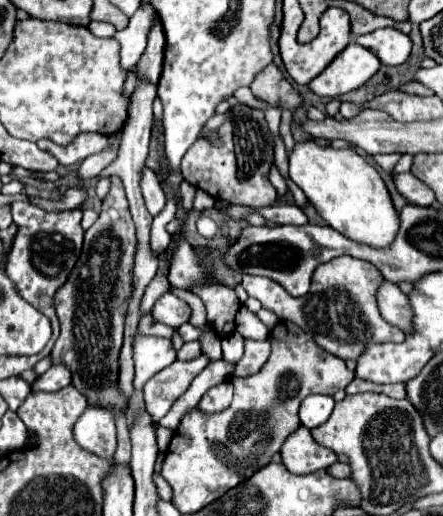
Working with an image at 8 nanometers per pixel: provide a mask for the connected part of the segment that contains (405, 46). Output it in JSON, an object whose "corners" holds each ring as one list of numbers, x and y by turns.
{"corners":[[381,28,371,34,355,36,355,42,379,56,385,66,399,66,411,54,411,38,395,28]]}

